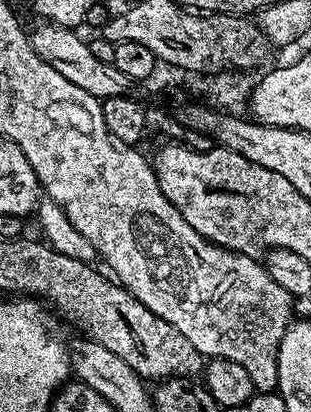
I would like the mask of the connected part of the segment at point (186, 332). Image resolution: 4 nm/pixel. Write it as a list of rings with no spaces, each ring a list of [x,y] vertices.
[[[64,79],[62,159],[50,159],[50,169],[37,169],[36,175],[41,192],[49,200],[56,202],[64,211],[64,215],[68,215],[68,223],[72,223],[72,227],[76,227],[76,231],[80,231],[80,235],[84,235],[84,239],[88,239],[88,243],[94,248],[100,261],[102,257],[103,263],[101,262],[101,264],[113,274],[118,284],[123,285],[136,299],[140,299],[140,303],[144,303],[144,307],[148,307],[148,311],[160,315],[160,319],[172,323],[172,327],[176,327],[176,331],[180,331],[180,335],[184,335],[184,339],[188,339],[192,343],[192,347],[196,347],[196,351],[202,353],[203,358],[232,359],[232,363],[240,363],[240,367],[244,367],[244,371],[248,371],[255,390],[277,390],[277,351],[286,328],[295,320],[295,298],[290,297],[288,291],[284,291],[284,287],[280,287],[280,283],[276,283],[276,279],[272,279],[272,275],[268,275],[266,266],[261,260],[248,257],[245,253],[234,253],[231,249],[214,245],[208,239],[204,239],[204,235],[200,235],[200,231],[192,231],[191,225],[184,220],[184,215],[180,215],[180,211],[176,211],[176,207],[172,207],[172,203],[168,203],[168,199],[164,199],[164,191],[160,191],[160,183],[158,176],[154,174],[153,164],[140,150],[141,148],[128,143],[120,143],[120,139],[116,139],[116,135],[112,135],[112,131],[108,131],[108,123],[104,123],[104,111],[102,110],[102,101],[99,98],[88,95],[88,91],[76,87],[76,83],[71,83],[69,79]]]

